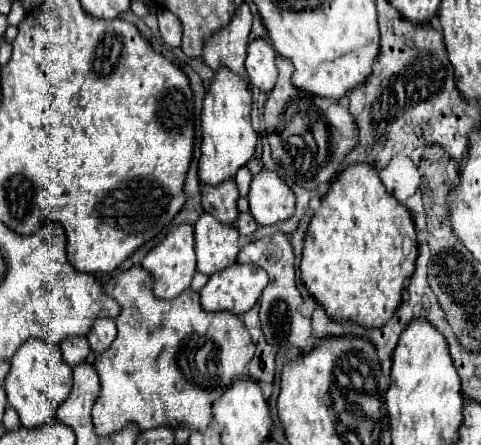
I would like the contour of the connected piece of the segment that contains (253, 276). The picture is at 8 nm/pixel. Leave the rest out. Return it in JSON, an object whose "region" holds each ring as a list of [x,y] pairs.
{"region":[[[233,264],[213,274],[203,286],[199,292],[201,308],[205,312],[233,312],[241,316],[259,302],[265,286],[265,270],[253,264]]]}

